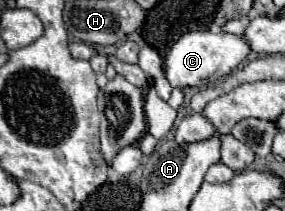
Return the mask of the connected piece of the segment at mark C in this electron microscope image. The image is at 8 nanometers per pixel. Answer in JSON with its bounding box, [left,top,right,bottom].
[165,31,249,87]

